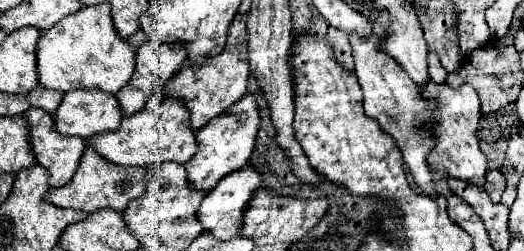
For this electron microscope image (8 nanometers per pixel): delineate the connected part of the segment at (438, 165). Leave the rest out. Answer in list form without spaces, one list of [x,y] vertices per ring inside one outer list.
[[[429,81],[423,87],[423,97],[437,101],[437,115],[435,115],[437,119],[433,125],[433,131],[437,135],[437,143],[435,143],[435,151],[431,151],[431,155],[427,157],[433,171],[439,173],[441,177],[449,175],[453,179],[461,179],[469,185],[483,189],[485,187],[485,175],[487,175],[487,157],[479,149],[479,141],[475,135],[477,123],[481,117],[477,91],[473,91],[473,87],[451,89],[447,85],[437,85],[437,83]]]

